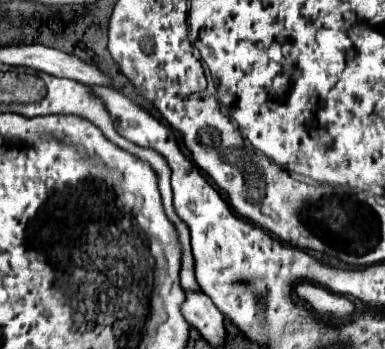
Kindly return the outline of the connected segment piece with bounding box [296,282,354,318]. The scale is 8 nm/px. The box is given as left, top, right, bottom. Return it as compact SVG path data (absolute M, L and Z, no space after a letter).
M304 282L300 286L296 286L296 294L312 308L316 310L318 314L324 314L324 316L336 316L336 318L342 318L342 316L348 316L354 312L354 304L344 298L344 296L338 296L322 286L314 286L310 282Z

